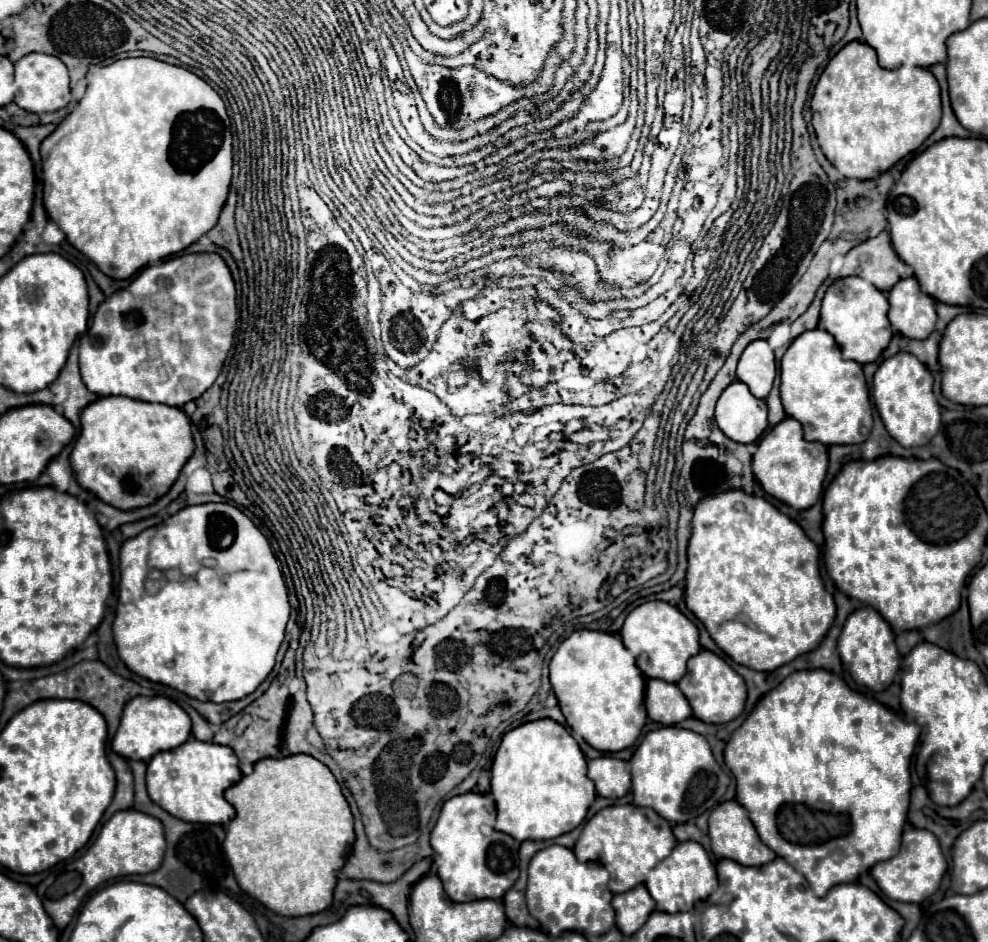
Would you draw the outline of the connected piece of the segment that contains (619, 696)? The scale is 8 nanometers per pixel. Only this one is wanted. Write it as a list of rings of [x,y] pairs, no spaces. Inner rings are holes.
[[[589,629],[573,631],[555,651],[549,673],[569,727],[591,747],[615,753],[637,741],[647,719],[645,679],[635,663],[635,655],[617,635]]]

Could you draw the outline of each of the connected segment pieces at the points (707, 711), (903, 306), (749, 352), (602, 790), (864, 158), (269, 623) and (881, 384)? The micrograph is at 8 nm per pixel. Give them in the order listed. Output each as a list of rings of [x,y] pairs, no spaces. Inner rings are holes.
[[[703,649],[697,655],[693,655],[687,661],[687,673],[685,677],[677,683],[683,691],[683,695],[689,699],[689,705],[693,709],[693,717],[705,721],[705,723],[727,723],[735,719],[747,699],[747,685],[741,675],[737,675],[719,655]]]
[[[915,277],[899,279],[887,293],[891,327],[911,339],[927,339],[935,327],[935,299],[925,295]]]
[[[765,339],[749,343],[739,359],[737,377],[751,389],[755,397],[765,399],[773,387],[775,373],[775,355],[769,343]]]
[[[603,755],[589,761],[589,779],[601,797],[623,797],[631,789],[629,765],[611,755]]]
[[[851,41],[819,75],[811,97],[811,111],[817,143],[821,145],[825,157],[837,167],[837,171],[847,179],[875,179],[877,175],[891,169],[901,157],[915,151],[939,127],[940,86],[933,73],[925,67],[901,65],[897,69],[883,69],[877,63],[877,53],[873,47],[861,41]]]
[[[203,503],[203,505],[187,505],[163,523],[145,529],[133,539],[127,539],[121,545],[121,583],[119,583],[119,605],[113,621],[113,637],[119,651],[119,657],[125,661],[125,665],[155,683],[169,685],[177,691],[187,693],[189,697],[195,697],[199,701],[235,701],[249,693],[253,693],[259,683],[265,681],[265,677],[271,673],[275,665],[275,657],[279,651],[279,645],[283,641],[285,625],[289,621],[289,599],[287,599],[287,587],[279,569],[279,561],[275,559],[269,541],[263,537],[263,533],[253,525],[253,521],[241,513],[237,507],[229,503]]]
[[[899,351],[879,365],[873,379],[873,403],[889,435],[903,447],[927,445],[941,425],[941,407],[933,395],[933,377],[929,369],[911,353]]]

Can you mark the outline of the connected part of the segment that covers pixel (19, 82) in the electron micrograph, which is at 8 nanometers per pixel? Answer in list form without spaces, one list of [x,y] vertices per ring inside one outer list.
[[[29,53],[21,57],[15,63],[15,103],[33,113],[47,113],[47,111],[57,111],[63,109],[71,101],[71,89],[69,89],[69,71],[61,59],[45,53]]]

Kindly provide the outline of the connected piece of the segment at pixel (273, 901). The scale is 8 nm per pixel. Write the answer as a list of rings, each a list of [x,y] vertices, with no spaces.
[[[289,755],[289,757],[283,757],[283,759],[273,759],[273,757],[265,757],[261,761],[255,763],[253,767],[253,773],[251,775],[243,775],[239,783],[235,783],[233,787],[229,787],[225,791],[225,799],[235,807],[235,817],[227,823],[227,835],[225,835],[225,843],[223,843],[223,849],[225,849],[225,855],[233,867],[233,873],[237,877],[237,883],[243,891],[247,891],[251,897],[255,897],[257,901],[261,901],[265,907],[269,907],[271,911],[279,913],[279,915],[285,915],[285,917],[297,917],[297,915],[311,915],[311,913],[317,913],[317,911],[323,911],[331,905],[331,899],[333,899],[333,887],[337,883],[337,875],[335,871],[339,871],[343,865],[345,865],[345,859],[349,857],[349,851],[351,851],[351,845],[353,845],[353,839],[355,839],[355,831],[353,831],[353,815],[349,811],[349,803],[345,801],[343,793],[341,793],[341,787],[335,779],[335,775],[321,763],[317,761],[315,757],[311,755]]]

